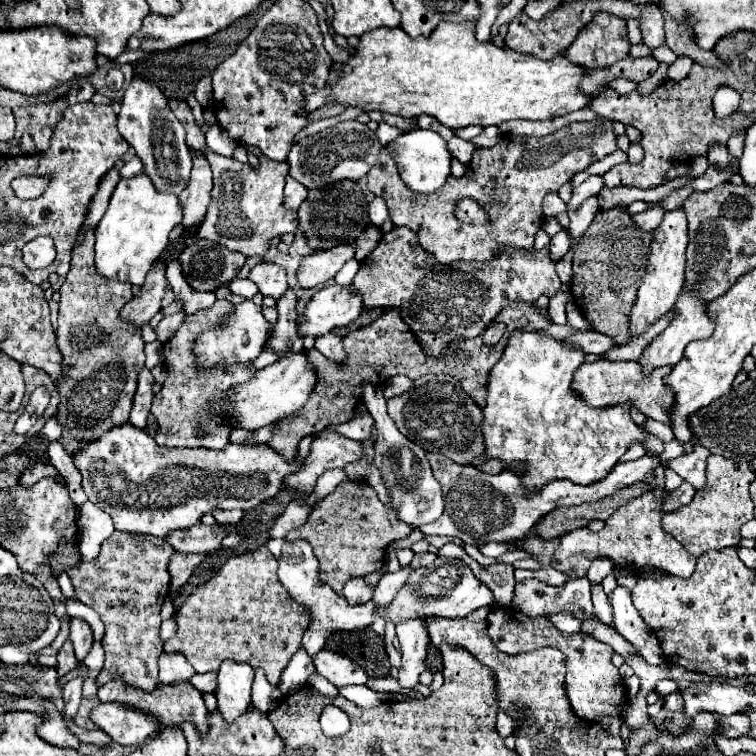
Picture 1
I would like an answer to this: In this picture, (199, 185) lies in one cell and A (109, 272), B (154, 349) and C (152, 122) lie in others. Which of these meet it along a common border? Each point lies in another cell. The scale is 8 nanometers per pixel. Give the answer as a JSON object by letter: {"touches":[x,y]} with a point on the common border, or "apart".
{"A":{"touches":[181,209]},"B":"apart","C":{"touches":[189,174]}}

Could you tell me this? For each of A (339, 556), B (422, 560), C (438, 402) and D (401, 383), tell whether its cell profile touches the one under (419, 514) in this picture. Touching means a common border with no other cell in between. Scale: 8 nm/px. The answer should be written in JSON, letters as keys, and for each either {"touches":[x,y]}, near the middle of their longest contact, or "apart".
{"A":{"touches":[402,520]},"B":"apart","C":{"touches":[400,431]},"D":{"touches":[382,393]}}

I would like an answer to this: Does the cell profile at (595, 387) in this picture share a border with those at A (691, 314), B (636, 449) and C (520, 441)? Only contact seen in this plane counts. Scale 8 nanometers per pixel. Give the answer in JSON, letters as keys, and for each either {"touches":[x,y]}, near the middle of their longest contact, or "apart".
{"A":{"touches":[653,371]},"B":"apart","C":{"touches":[585,401]}}

